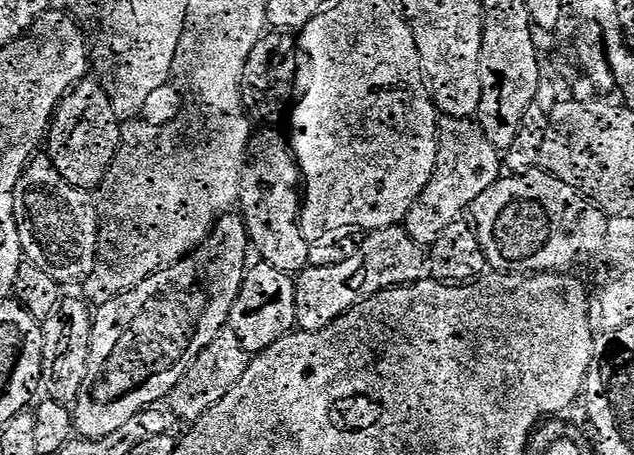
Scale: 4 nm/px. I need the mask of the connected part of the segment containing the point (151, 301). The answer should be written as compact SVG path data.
M227 212L215 222L214 227L206 235L206 239L194 250L191 250L185 258L172 263L171 266L165 266L162 270L157 270L151 278L145 278L139 286L125 290L120 296L108 300L108 304L97 307L93 311L94 327L92 328L92 344L90 345L90 371L86 377L86 385L83 386L82 393L79 394L77 402L73 403L72 406L74 429L77 437L96 439L112 436L112 432L116 432L116 428L124 428L124 424L128 424L128 420L132 420L132 416L136 416L136 412L147 410L154 402L161 402L170 395L172 388L176 388L176 384L184 376L184 372L188 372L188 368L192 368L192 364L198 359L200 352L204 352L204 348L211 346L223 330L227 329L230 313L233 312L238 297L242 295L242 286L246 283L246 271L248 269L246 253L251 253L251 250L252 239L245 218L242 217L241 213Z

